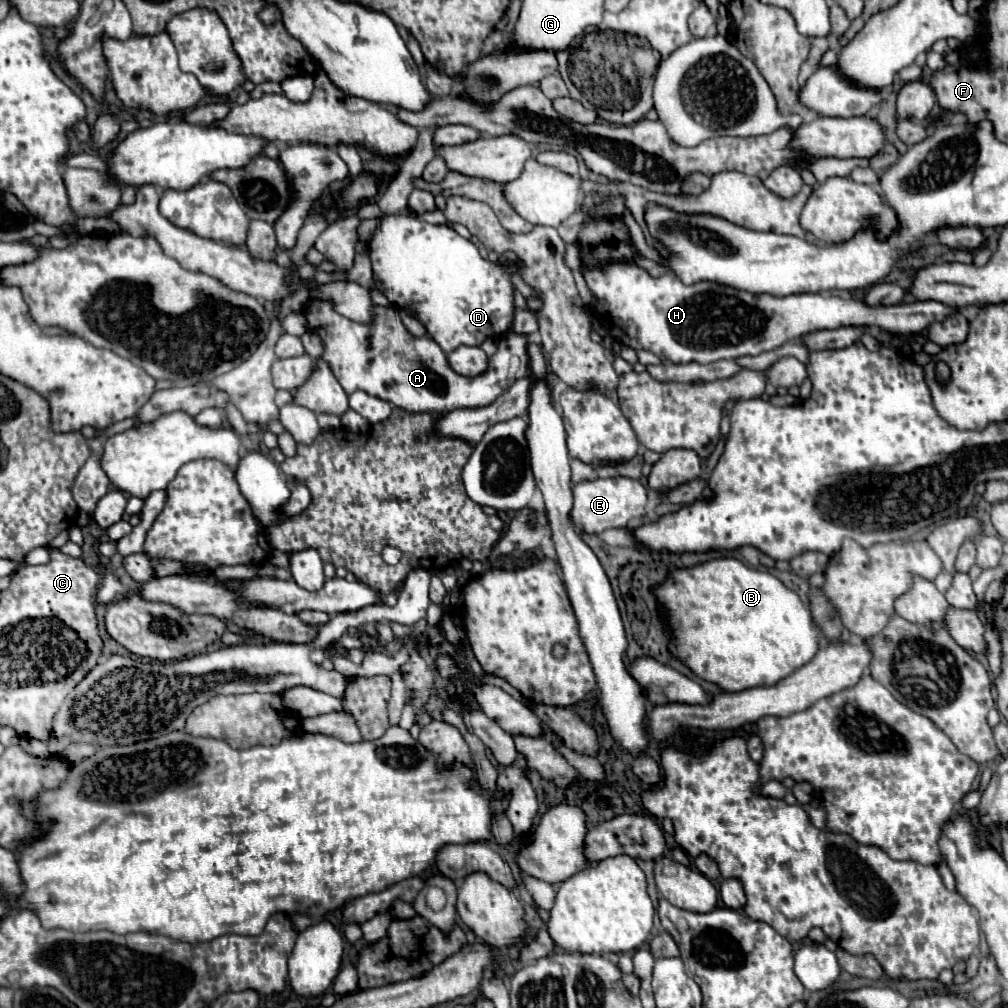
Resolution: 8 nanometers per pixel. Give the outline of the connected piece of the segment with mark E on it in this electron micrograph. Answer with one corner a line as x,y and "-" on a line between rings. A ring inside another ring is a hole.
598,478
584,484
574,484
572,520
584,532
600,534
608,528
628,528
630,522
640,522
646,514
646,488
632,478

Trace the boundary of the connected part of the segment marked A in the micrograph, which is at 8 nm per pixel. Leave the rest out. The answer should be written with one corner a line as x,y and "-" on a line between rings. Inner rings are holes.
312,298
302,308
302,314
308,320
308,328
322,338
322,344
324,344
322,358
328,360
328,364
332,364
332,368
336,372
336,378
340,380
340,386
348,394
352,394
356,390
364,390
366,394
382,398
388,404
404,408
408,412
450,412
450,410
456,410
456,408
488,406
488,404
492,404
492,400
496,400
496,396
504,394
516,380
524,378
528,374
528,366
530,366
530,356
526,352
530,342
528,342
526,334
508,332
498,342
498,352
490,358
488,372
484,372
484,376
468,378
468,376
462,376
462,374
458,374
450,368
446,354
442,352
442,348
430,336
420,336
420,338
412,336
406,330
406,326
402,324
400,314
392,308
384,308
384,306
374,304
372,322
370,324
360,324
360,322
352,322
352,320
344,318
342,314
338,314
334,310
332,302

